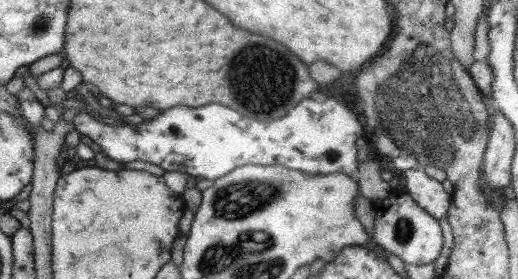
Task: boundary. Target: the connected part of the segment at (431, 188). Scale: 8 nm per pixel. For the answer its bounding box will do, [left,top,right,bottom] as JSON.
[403,169,451,219]

